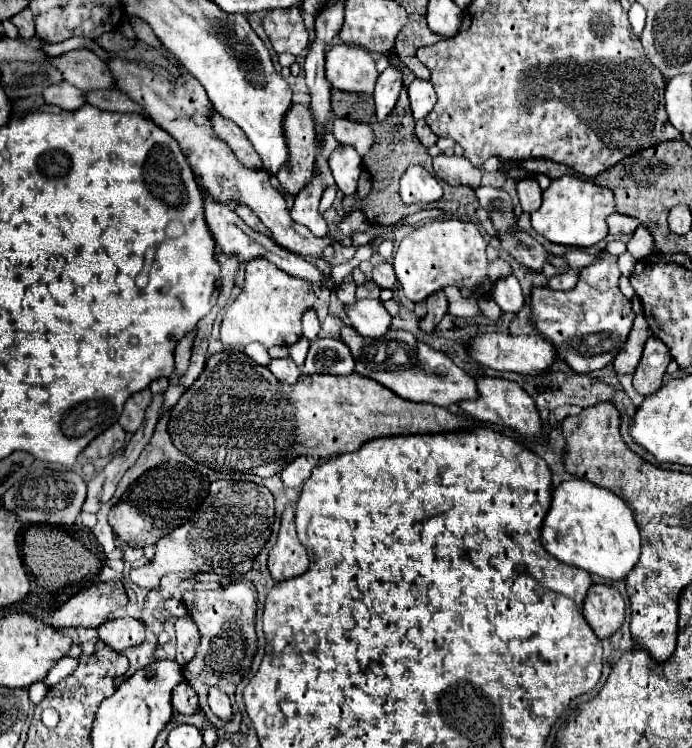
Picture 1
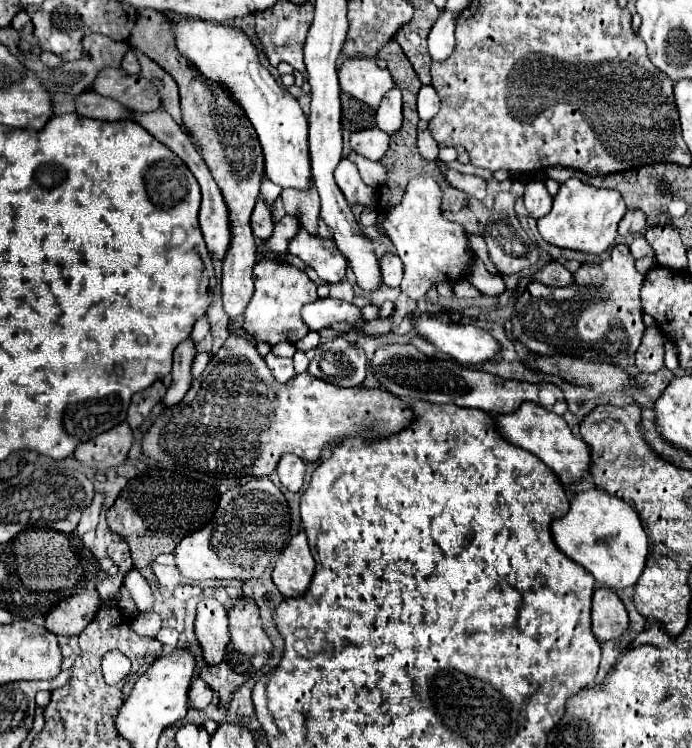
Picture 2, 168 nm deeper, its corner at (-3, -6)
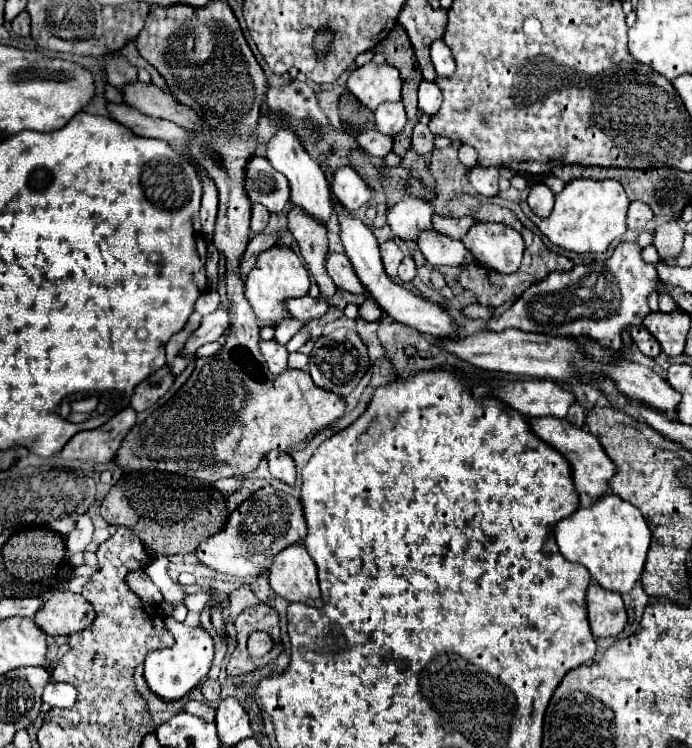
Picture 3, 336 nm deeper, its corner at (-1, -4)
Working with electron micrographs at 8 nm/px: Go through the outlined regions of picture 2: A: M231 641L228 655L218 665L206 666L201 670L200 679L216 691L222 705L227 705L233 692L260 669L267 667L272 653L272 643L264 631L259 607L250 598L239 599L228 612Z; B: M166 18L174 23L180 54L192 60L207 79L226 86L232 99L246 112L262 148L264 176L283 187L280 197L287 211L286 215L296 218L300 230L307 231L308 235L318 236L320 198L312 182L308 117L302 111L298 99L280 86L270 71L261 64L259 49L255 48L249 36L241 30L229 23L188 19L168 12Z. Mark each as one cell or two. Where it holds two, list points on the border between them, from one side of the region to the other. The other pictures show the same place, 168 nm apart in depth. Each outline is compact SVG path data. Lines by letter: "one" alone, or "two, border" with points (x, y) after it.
A: one
B: two, border (313, 185), (306, 190), (290, 187), (283, 188)

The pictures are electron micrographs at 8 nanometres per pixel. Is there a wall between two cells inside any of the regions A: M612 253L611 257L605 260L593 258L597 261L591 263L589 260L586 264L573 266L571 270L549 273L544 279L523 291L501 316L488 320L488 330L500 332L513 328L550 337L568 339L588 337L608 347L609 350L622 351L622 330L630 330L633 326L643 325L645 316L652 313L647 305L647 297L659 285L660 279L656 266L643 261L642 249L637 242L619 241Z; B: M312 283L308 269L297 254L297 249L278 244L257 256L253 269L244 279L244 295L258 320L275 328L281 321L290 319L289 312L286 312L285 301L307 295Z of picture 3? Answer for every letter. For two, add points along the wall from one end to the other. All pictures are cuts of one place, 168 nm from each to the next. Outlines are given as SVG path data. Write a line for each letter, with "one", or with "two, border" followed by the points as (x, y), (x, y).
A: one
B: one

